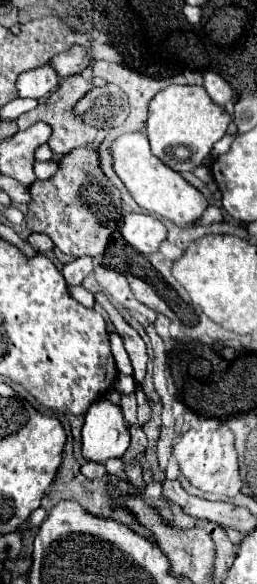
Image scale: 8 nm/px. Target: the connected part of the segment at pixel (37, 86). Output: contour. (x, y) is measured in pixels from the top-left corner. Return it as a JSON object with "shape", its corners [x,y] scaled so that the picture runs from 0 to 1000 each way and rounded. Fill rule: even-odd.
{"shape":[[[175,108],[144,118],[121,118],[89,128],[74,128],[66,135],[66,152],[82,166],[128,166],[128,170],[160,170],[167,163],[198,159],[198,152],[214,152],[230,146],[237,132],[222,128],[222,122],[206,118],[198,108]]]}

